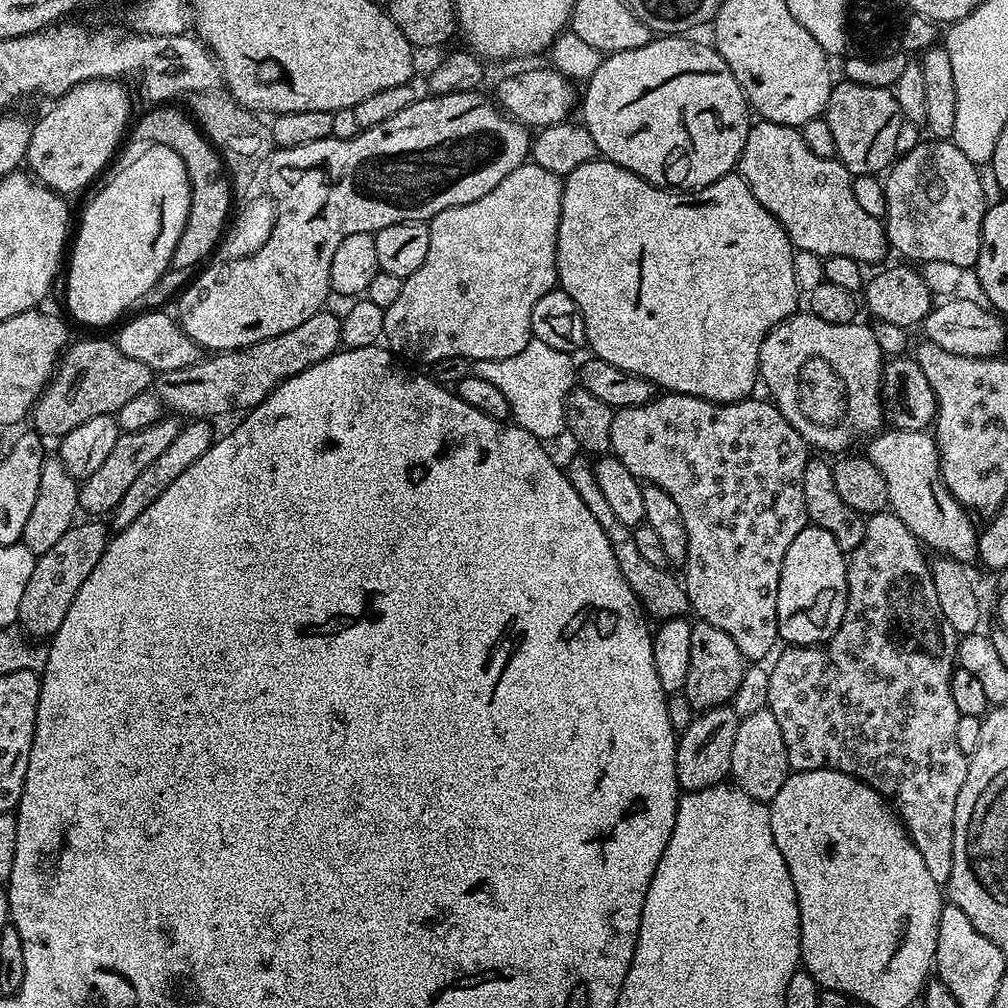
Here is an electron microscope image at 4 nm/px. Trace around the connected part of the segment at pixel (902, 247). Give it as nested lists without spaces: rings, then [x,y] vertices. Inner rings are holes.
[[[928,138],[916,144],[914,150],[903,153],[883,177],[885,180],[882,223],[889,245],[893,249],[897,248],[908,262],[933,260],[936,264],[953,264],[956,270],[975,269],[986,211],[984,184],[980,181],[980,172],[981,169],[972,164],[970,158],[966,158],[966,154],[962,154],[962,150],[958,150],[958,146],[953,144],[951,139]]]

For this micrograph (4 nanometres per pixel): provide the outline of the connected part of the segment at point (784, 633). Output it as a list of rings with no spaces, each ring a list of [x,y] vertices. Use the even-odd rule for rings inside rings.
[[[804,528],[786,558],[782,558],[782,578],[778,582],[776,634],[785,645],[811,646],[829,640],[846,614],[848,601],[848,562],[846,554],[826,530]]]

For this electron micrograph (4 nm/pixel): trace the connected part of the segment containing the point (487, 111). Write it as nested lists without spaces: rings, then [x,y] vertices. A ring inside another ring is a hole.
[[[479,91],[474,92],[455,92],[445,96],[425,95],[418,98],[406,110],[398,110],[394,118],[386,118],[373,128],[366,128],[357,133],[352,138],[339,140],[330,135],[322,138],[318,142],[306,142],[302,146],[290,146],[289,148],[276,148],[272,157],[268,159],[266,167],[271,170],[272,190],[279,197],[281,217],[276,227],[275,236],[268,241],[268,247],[255,259],[247,260],[243,263],[229,265],[229,268],[220,268],[218,272],[213,272],[207,267],[201,271],[201,276],[185,290],[180,296],[180,305],[174,311],[175,319],[178,321],[184,335],[189,336],[201,349],[207,350],[212,354],[221,352],[235,352],[237,348],[245,348],[251,344],[262,342],[266,338],[274,338],[278,334],[286,334],[286,330],[294,330],[294,326],[302,326],[306,318],[310,318],[315,312],[321,311],[325,307],[326,301],[330,296],[330,262],[334,262],[334,250],[342,242],[342,238],[350,238],[350,234],[359,232],[376,233],[386,226],[394,226],[398,222],[407,220],[431,221],[432,217],[437,216],[442,210],[450,210],[454,206],[462,206],[466,202],[474,202],[482,198],[482,194],[490,194],[506,174],[518,170],[529,159],[533,137],[529,129],[518,120],[513,120],[507,112],[501,110],[491,99],[480,96]]]

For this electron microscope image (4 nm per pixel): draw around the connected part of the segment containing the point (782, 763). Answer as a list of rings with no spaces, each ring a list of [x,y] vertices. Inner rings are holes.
[[[767,707],[758,710],[756,714],[743,717],[738,726],[738,734],[734,734],[734,754],[730,776],[735,787],[750,794],[750,798],[770,802],[774,794],[782,790],[782,782],[786,782],[789,774],[786,742],[782,742],[782,729],[778,727],[772,711]]]

